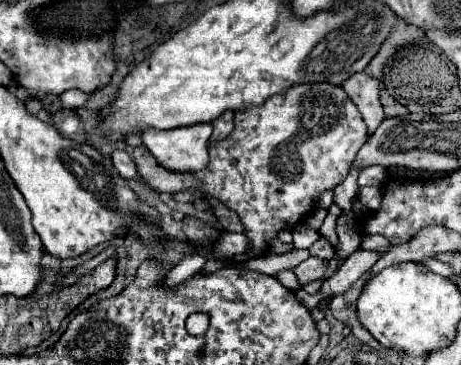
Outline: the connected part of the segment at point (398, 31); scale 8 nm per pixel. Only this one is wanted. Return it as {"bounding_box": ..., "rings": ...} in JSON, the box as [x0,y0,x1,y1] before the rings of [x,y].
{"bounding_box":[365,17,425,81],"rings":[[[397,17],[397,19],[395,19],[395,25],[393,25],[393,31],[391,31],[389,37],[381,43],[377,55],[375,55],[373,61],[371,61],[371,67],[369,67],[369,65],[365,67],[365,75],[383,81],[383,69],[387,67],[389,59],[393,57],[393,53],[399,51],[401,47],[413,45],[413,43],[423,43],[423,41],[425,41],[425,35],[423,35],[423,31],[421,31],[419,27],[409,25],[409,23],[405,23],[401,17]]]}

